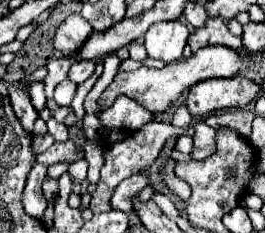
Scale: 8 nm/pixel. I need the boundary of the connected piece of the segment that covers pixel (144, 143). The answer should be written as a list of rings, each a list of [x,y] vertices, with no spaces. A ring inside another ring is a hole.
[[[149,122],[145,124],[145,130],[137,130],[131,134],[131,138],[123,140],[123,142],[117,142],[113,144],[111,148],[105,148],[105,166],[101,168],[101,180],[93,192],[93,198],[91,198],[91,212],[93,214],[99,214],[99,212],[109,212],[111,210],[111,196],[117,188],[117,184],[137,172],[143,172],[149,164],[155,162],[155,158],[159,156],[163,144],[167,142],[167,138],[175,136],[177,138],[181,136],[193,137],[195,134],[193,128],[183,129],[171,124],[163,124],[163,122]]]

